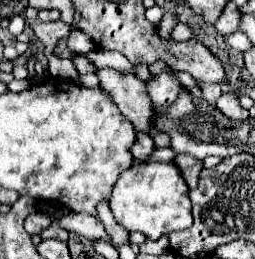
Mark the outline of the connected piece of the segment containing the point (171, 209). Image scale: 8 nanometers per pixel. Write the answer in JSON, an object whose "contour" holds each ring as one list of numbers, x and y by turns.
{"contour":[[134,163,122,171,110,197,110,209,116,221,128,231,140,231,150,239,160,239,172,231,192,225,192,203,188,185,176,163]]}

